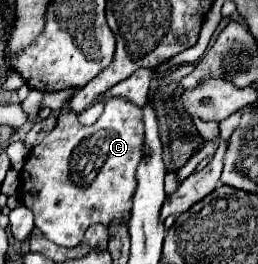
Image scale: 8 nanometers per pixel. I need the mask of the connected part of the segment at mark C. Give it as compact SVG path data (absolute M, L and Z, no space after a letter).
M113 97L105 103L101 117L91 125L83 127L75 113L59 115L55 129L31 149L27 161L21 170L21 201L27 205L35 217L41 233L63 247L77 247L83 239L83 233L89 225L101 223L109 225L111 221L129 219L131 199L135 191L135 169L143 155L143 125L141 109L129 103L123 97Z

